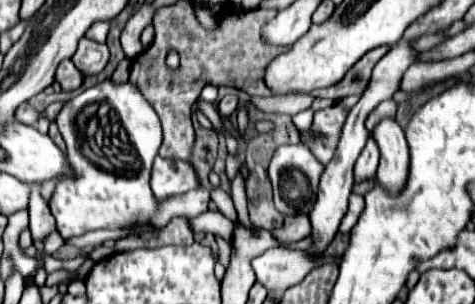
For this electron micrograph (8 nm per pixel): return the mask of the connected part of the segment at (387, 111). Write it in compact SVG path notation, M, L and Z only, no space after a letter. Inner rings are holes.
M387 99L383 103L379 103L369 115L367 115L367 121L365 121L365 129L370 133L375 129L377 121L381 121L381 117L395 117L395 107L393 107L393 99Z

